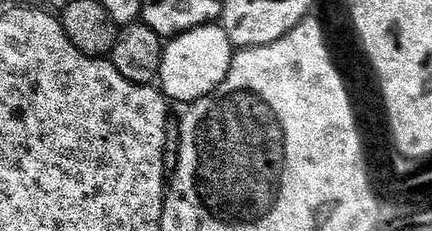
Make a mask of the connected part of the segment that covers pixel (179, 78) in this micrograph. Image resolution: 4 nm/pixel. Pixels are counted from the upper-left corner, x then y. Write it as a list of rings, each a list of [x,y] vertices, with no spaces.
[[[200,24],[182,31],[162,47],[157,58],[157,86],[168,99],[190,104],[197,98],[210,94],[222,82],[231,67],[233,47],[222,25]]]

